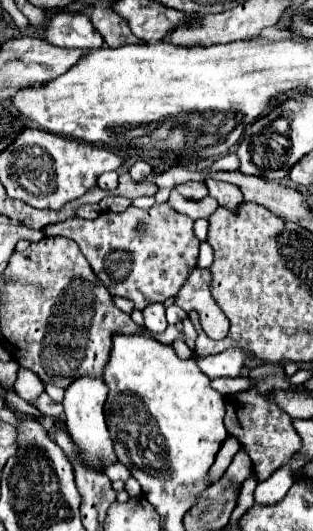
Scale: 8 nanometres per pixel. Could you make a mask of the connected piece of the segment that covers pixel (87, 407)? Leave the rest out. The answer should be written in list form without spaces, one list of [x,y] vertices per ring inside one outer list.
[[[83,375],[83,379],[75,379],[65,389],[65,399],[63,399],[67,431],[71,433],[75,445],[79,447],[83,463],[89,467],[95,467],[95,469],[103,469],[117,461],[117,457],[113,453],[113,443],[111,443],[109,431],[105,425],[105,415],[103,415],[105,399],[107,399],[107,385],[103,383],[103,377],[91,379],[87,375]]]

